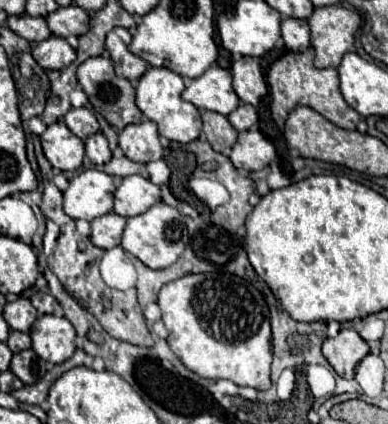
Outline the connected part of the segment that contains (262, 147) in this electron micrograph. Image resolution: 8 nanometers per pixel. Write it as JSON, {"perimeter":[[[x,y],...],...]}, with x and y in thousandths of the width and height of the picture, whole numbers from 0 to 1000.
{"perimeter":[[[624,309],[608,342],[598,347],[593,380],[608,399],[670,403],[701,384],[711,370],[706,342],[670,309]]]}

